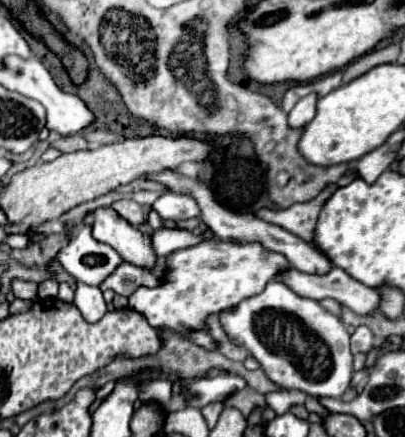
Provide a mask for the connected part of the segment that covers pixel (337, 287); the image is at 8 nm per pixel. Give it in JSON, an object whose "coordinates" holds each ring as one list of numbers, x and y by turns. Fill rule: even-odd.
{"coordinates":[[291,269,291,273,281,273,277,279,289,285,297,295,309,297,313,301,335,299,357,315,381,313,381,295,371,287,359,285,359,281,343,273,343,269,331,269,331,273,327,275,307,275,297,269]]}

